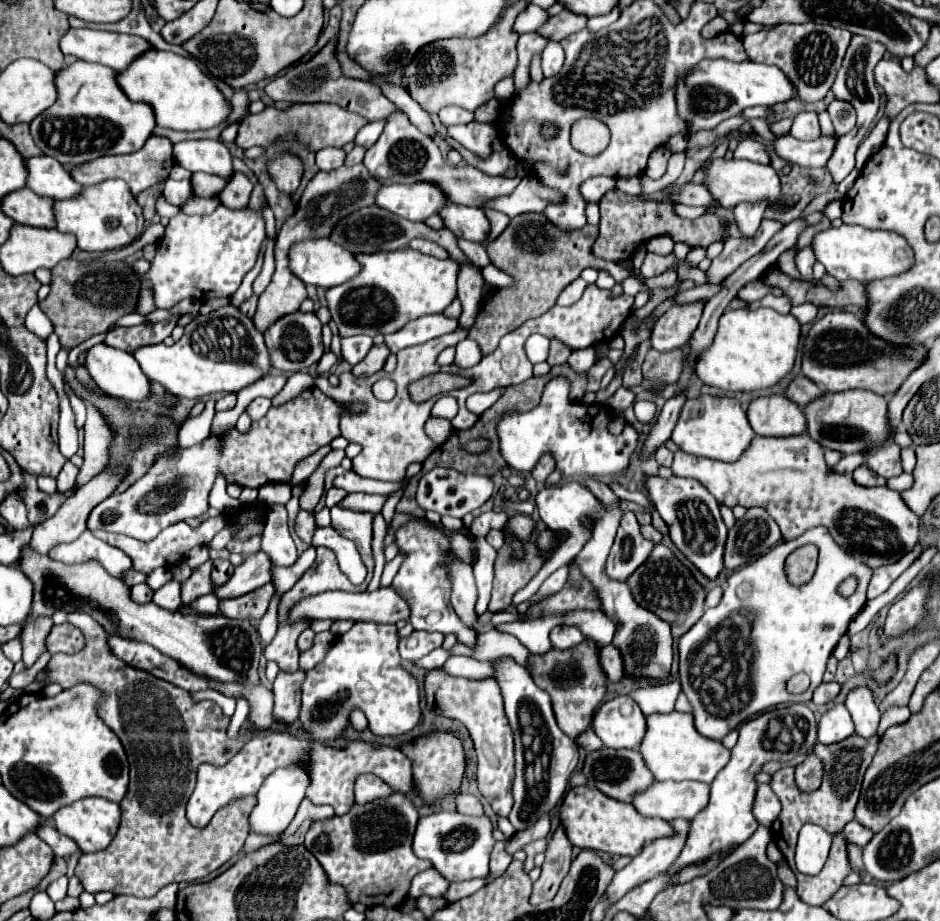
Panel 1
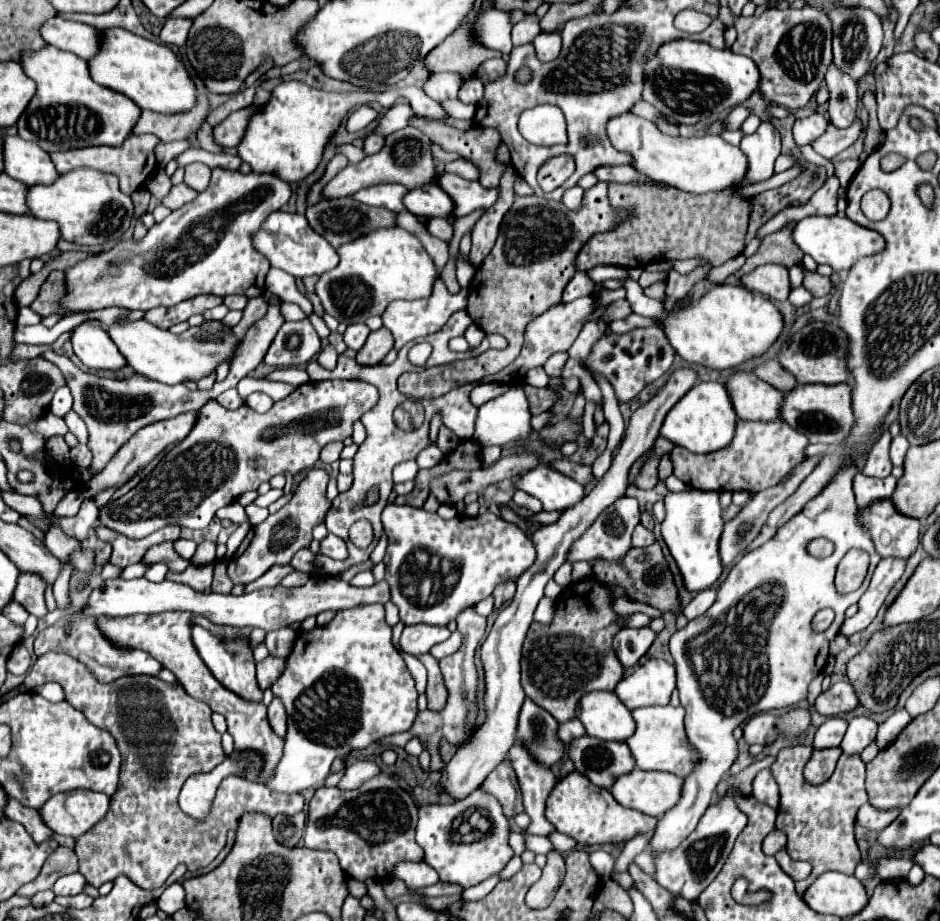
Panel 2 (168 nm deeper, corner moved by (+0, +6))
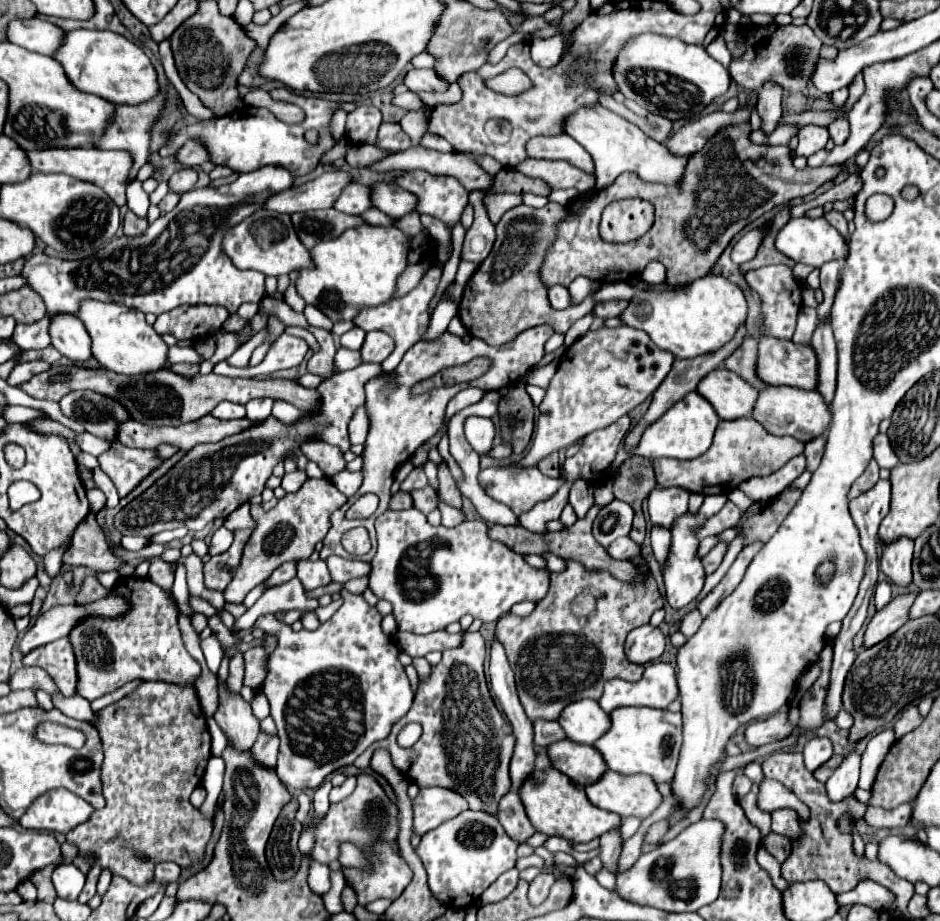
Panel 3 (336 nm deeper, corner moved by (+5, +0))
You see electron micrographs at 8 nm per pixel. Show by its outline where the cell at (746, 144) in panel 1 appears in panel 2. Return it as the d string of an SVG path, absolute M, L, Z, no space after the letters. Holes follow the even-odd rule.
M771 119L761 121L753 135L743 137L741 151L749 161L749 173L745 177L747 183L759 183L773 175L773 163L781 153L781 137Z

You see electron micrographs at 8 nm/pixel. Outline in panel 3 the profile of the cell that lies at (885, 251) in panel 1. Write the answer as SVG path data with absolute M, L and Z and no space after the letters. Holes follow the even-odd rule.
M800 217L800 219L790 219L784 229L776 237L776 249L784 253L786 257L794 259L796 263L812 265L820 269L828 261L846 261L850 255L848 239L840 235L824 217L810 219L810 217Z

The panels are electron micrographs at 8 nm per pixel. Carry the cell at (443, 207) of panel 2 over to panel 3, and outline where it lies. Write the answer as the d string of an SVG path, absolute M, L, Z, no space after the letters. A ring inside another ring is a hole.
M378 183L372 187L372 199L374 207L384 211L386 215L394 219L402 219L404 215L416 211L418 199L416 195L410 195L410 191L398 187L398 185L386 185Z

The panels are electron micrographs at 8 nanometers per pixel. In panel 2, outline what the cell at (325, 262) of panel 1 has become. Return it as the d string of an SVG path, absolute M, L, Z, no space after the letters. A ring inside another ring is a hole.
M273 211L259 227L259 231L253 235L253 247L259 251L271 267L277 267L293 277L307 277L307 275L319 275L327 269L333 269L339 263L339 255L323 237L319 237L309 225L307 219L299 213L287 213L287 211Z

